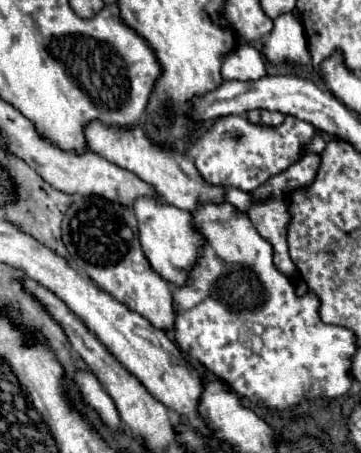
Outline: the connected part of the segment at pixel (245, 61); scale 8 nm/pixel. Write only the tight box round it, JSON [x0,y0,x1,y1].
[221,43,267,81]

